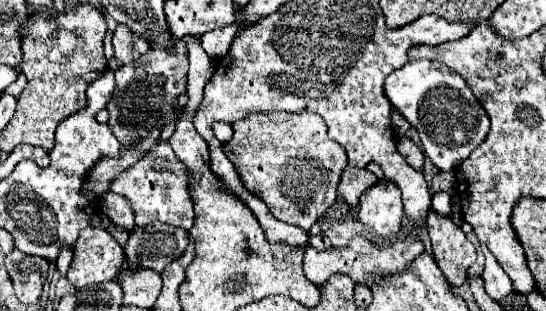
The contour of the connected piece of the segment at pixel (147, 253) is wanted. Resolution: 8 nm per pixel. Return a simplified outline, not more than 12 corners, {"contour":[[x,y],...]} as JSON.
{"contour":[[135,226],[123,250],[131,272],[161,274],[185,252],[187,230]]}

